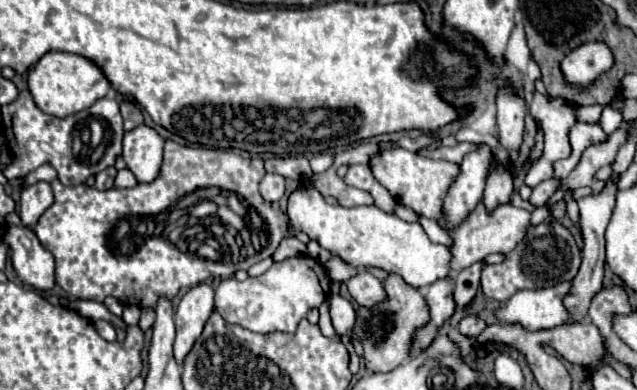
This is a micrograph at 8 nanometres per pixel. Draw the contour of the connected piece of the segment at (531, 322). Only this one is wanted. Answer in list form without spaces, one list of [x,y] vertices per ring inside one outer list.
[[[562,282],[560,286],[542,290],[520,290],[504,308],[498,310],[500,322],[518,322],[528,330],[542,330],[566,324],[572,314],[564,308],[564,296],[572,284]]]

